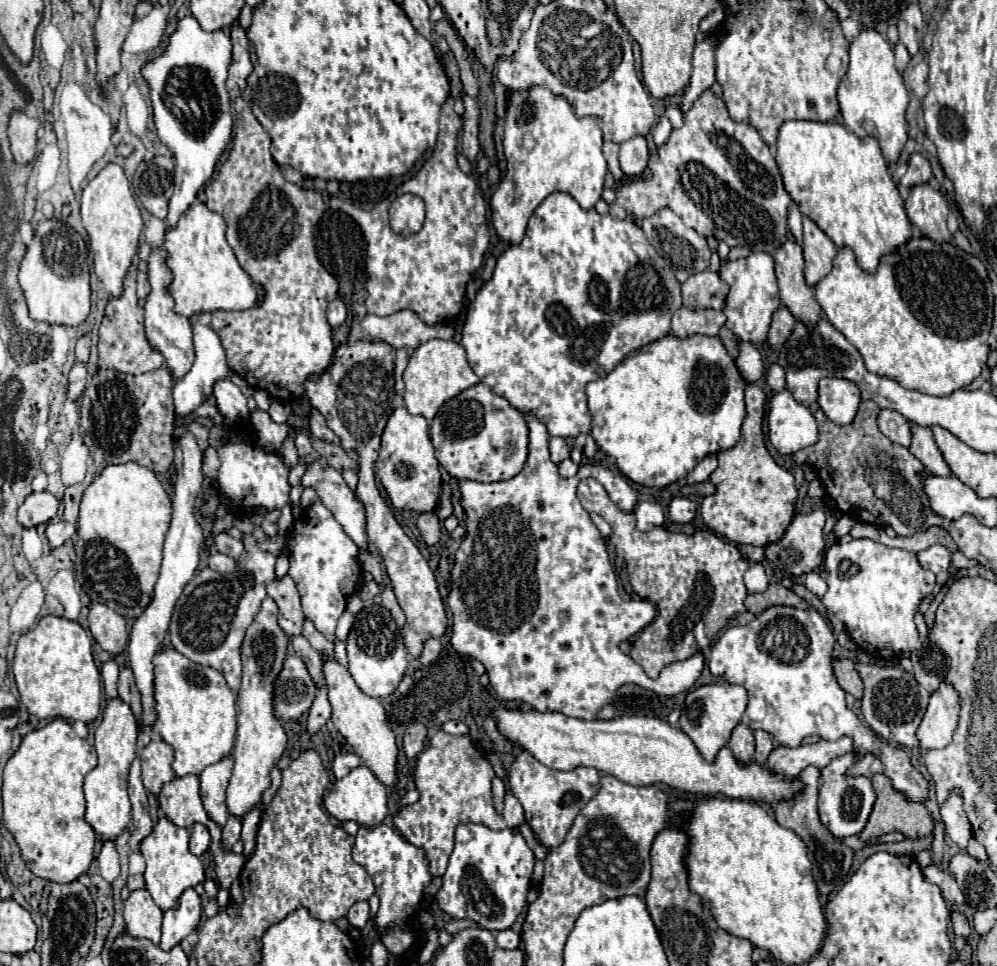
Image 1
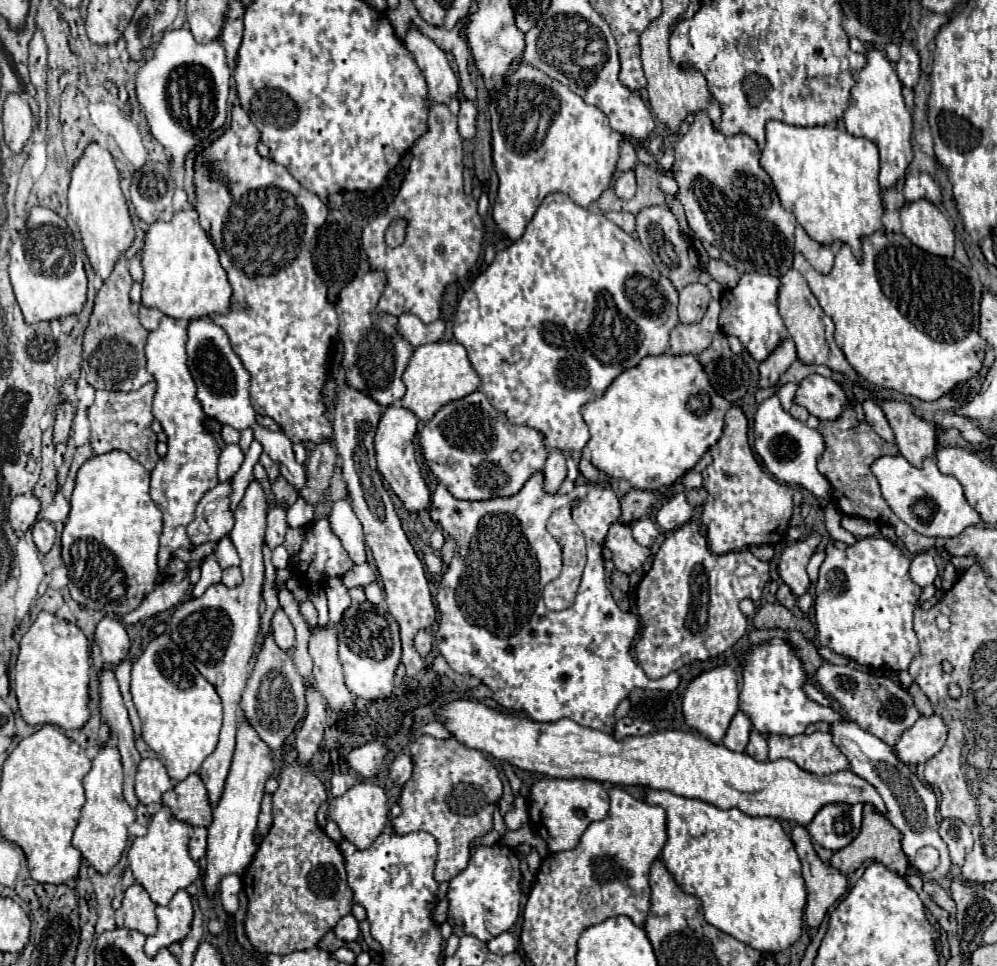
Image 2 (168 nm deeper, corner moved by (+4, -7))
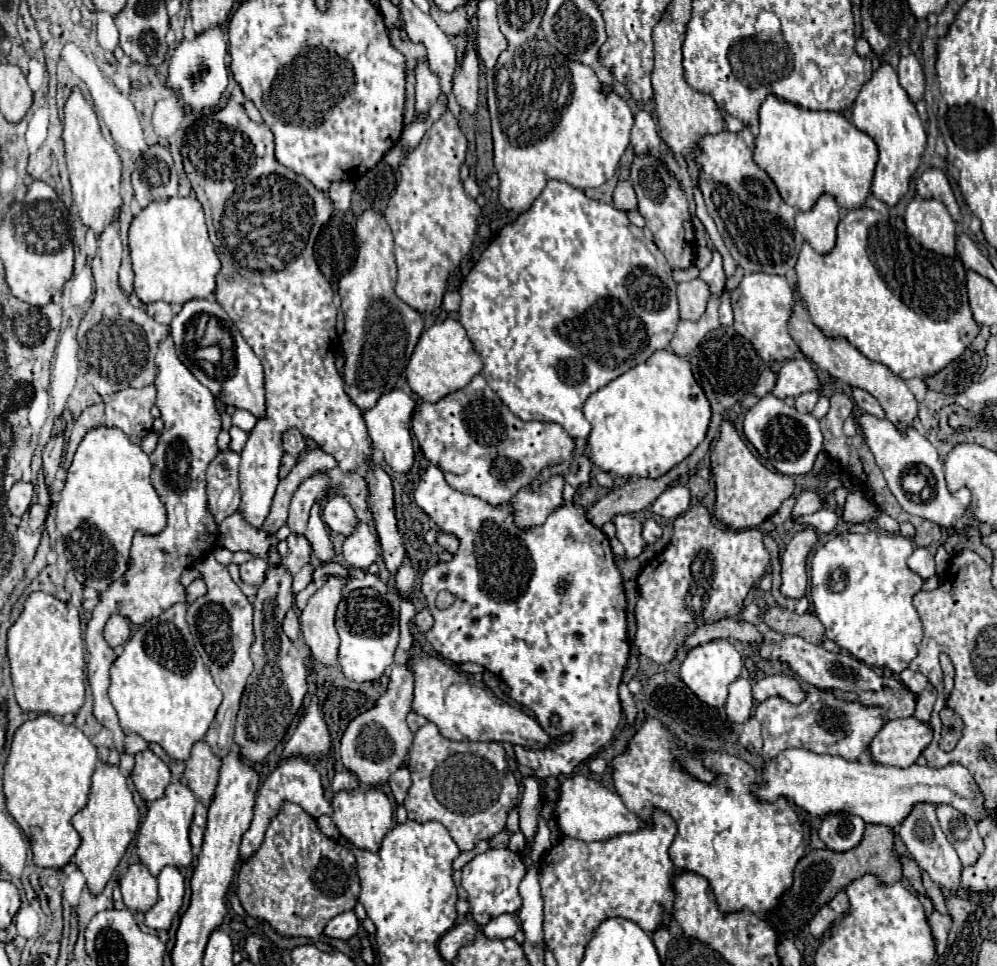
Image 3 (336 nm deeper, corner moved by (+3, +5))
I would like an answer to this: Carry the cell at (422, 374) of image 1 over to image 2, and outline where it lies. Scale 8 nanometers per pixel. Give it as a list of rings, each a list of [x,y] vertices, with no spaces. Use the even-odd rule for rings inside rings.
[[[439,340],[439,342],[423,344],[423,346],[415,348],[415,352],[409,360],[409,366],[403,374],[403,382],[407,386],[407,392],[401,398],[401,404],[405,408],[409,408],[417,418],[427,422],[433,418],[433,414],[441,406],[475,392],[481,380],[467,358],[467,350],[459,342]]]

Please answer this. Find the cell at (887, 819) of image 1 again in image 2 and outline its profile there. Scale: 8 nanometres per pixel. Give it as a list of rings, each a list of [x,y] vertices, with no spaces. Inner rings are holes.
[[[867,806],[863,810],[863,826],[861,826],[859,836],[851,842],[851,846],[845,846],[843,850],[835,852],[831,856],[831,860],[829,860],[829,866],[843,872],[843,874],[853,874],[867,860],[875,860],[877,864],[883,864],[885,868],[897,872],[899,876],[905,876],[905,872],[909,868],[907,856],[901,850],[901,834],[899,834],[899,830],[895,830],[895,826],[887,818],[883,818],[881,814],[875,814],[875,810],[871,810],[871,806]]]

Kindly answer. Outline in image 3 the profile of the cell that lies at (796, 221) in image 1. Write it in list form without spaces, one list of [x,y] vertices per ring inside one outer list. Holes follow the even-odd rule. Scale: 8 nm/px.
[[[858,208],[858,210],[850,210],[838,224],[838,240],[836,246],[830,254],[818,254],[810,248],[810,244],[804,242],[798,262],[796,262],[796,274],[798,274],[798,292],[802,294],[810,318],[812,322],[824,330],[824,334],[828,336],[844,336],[852,346],[856,346],[868,360],[872,362],[880,362],[884,366],[888,366],[896,376],[900,376],[902,380],[910,380],[910,378],[928,378],[940,370],[944,370],[944,366],[952,364],[956,358],[960,358],[960,354],[972,344],[972,340],[976,338],[976,334],[980,332],[978,324],[972,318],[972,310],[970,310],[970,302],[968,302],[968,290],[966,290],[966,268],[962,266],[962,262],[958,258],[944,258],[942,254],[930,252],[924,246],[920,246],[908,232],[900,232],[890,218],[882,216],[876,210],[870,208]]]

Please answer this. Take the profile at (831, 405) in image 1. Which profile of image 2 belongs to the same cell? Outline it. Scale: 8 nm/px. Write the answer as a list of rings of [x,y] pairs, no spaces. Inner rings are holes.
[[[809,374],[807,378],[803,378],[793,398],[795,404],[805,406],[819,420],[837,418],[845,400],[845,392],[835,380],[819,374]]]

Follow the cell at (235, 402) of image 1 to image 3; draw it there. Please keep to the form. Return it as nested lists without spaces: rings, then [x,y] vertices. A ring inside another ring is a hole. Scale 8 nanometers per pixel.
[[[214,298],[188,300],[182,312],[174,316],[170,334],[174,338],[178,358],[216,398],[238,410],[248,410],[256,418],[264,418],[262,362]]]

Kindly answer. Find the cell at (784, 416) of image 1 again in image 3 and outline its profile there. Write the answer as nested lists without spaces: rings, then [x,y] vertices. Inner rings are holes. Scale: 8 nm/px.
[[[772,392],[748,410],[744,418],[744,434],[764,460],[786,476],[808,474],[822,452],[822,432],[818,420],[812,414],[800,414],[796,408],[786,406],[784,400],[776,398]]]

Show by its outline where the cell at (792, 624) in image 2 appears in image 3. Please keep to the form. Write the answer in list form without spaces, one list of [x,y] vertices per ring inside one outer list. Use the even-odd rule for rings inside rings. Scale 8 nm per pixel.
[[[772,606],[764,612],[764,622],[782,634],[794,634],[794,636],[802,636],[804,640],[810,640],[812,644],[822,644],[824,640],[824,626],[822,622],[806,612],[806,614],[796,614],[792,610],[780,608],[780,606]],[[814,628],[816,628],[816,636],[814,636]]]

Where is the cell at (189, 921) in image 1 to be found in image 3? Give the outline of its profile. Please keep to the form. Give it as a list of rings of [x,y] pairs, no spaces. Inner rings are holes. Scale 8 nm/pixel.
[[[166,866],[158,876],[158,902],[144,916],[150,930],[168,930],[184,900],[184,876],[178,868]]]

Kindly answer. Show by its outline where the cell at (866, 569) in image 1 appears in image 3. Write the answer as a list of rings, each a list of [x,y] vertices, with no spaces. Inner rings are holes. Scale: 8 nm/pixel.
[[[872,530],[866,534],[842,532],[820,546],[812,558],[812,602],[816,616],[826,628],[826,638],[870,666],[888,666],[900,674],[918,654],[922,622],[912,604],[924,580],[914,574],[906,560],[914,542],[902,534]]]

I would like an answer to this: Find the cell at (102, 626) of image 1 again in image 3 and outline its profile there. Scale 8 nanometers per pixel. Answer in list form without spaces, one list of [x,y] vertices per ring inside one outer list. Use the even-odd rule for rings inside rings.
[[[112,614],[104,626],[104,638],[112,648],[122,646],[130,638],[130,622],[120,614]]]

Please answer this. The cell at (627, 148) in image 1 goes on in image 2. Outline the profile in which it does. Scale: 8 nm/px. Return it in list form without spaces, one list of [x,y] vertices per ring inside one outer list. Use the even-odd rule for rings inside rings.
[[[623,172],[621,178],[615,182],[615,192],[621,200],[631,200],[635,196],[635,172]]]

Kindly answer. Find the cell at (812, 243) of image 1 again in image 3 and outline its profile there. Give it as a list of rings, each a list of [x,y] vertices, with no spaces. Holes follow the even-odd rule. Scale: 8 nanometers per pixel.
[[[824,194],[808,212],[796,214],[796,230],[818,252],[828,254],[836,244],[836,226],[840,222],[840,208],[832,196]]]

